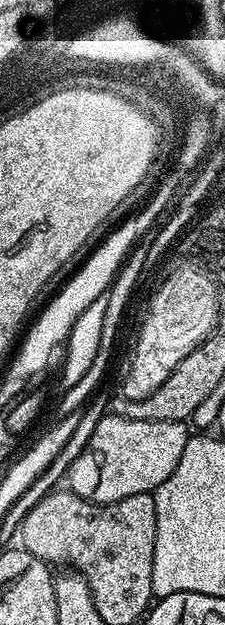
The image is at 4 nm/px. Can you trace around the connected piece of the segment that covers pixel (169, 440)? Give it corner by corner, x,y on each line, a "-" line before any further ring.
108,412
92,430
88,443
68,470
67,489
91,502
121,502
130,496
152,494
178,468
190,430
185,423
166,420
130,420

